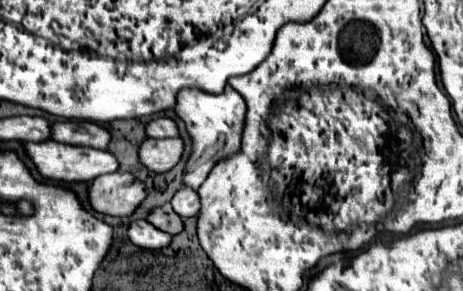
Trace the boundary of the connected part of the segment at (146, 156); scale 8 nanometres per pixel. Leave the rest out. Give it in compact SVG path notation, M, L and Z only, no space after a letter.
M147 138L139 146L139 162L155 174L171 170L181 160L181 154L183 154L181 138L165 138L165 140Z

